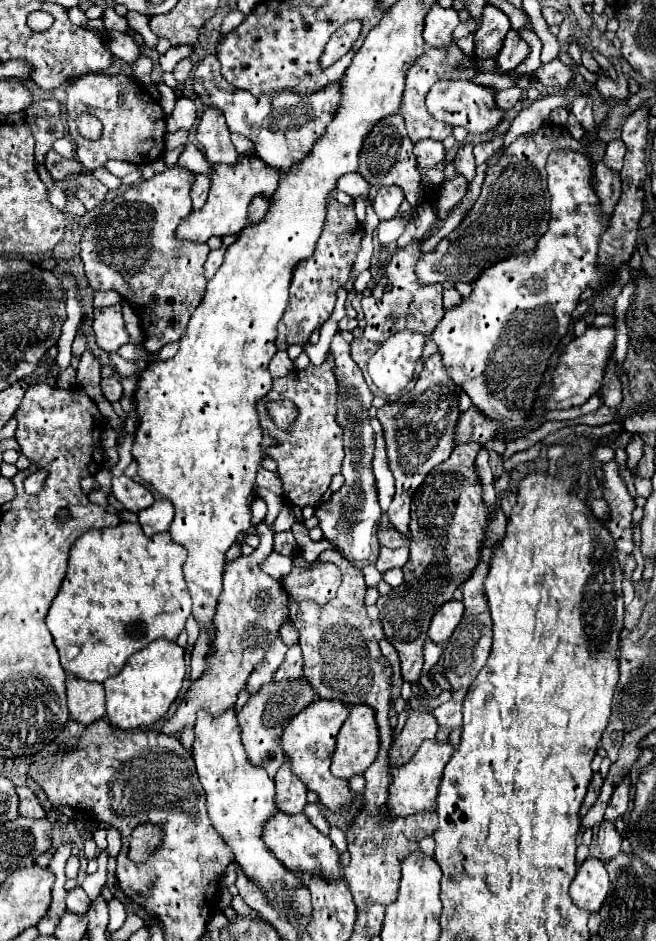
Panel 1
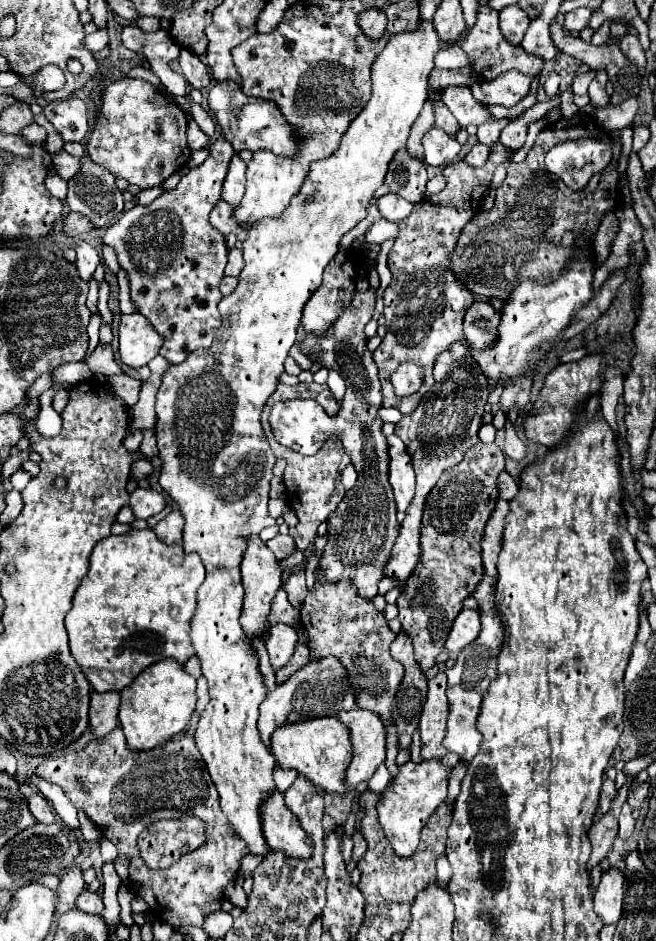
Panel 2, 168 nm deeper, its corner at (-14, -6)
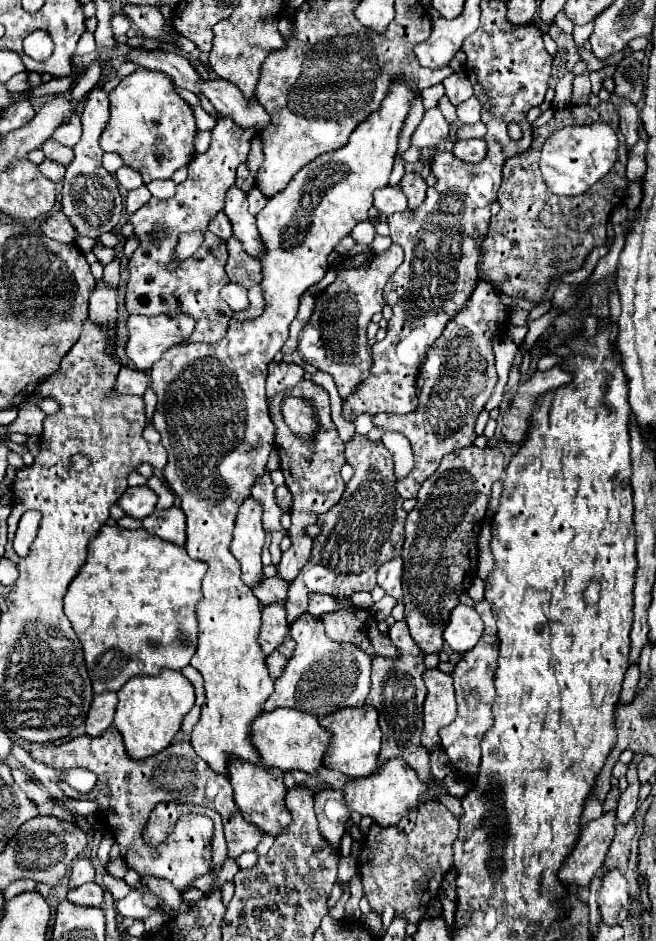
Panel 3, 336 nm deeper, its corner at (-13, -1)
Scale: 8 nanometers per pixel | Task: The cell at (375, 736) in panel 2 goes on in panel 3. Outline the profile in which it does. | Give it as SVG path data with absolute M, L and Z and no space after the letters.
M369 705L357 707L357 709L345 707L325 715L323 719L319 719L319 723L333 733L331 749L325 755L325 767L341 771L351 779L369 777L371 773L375 773L379 751L381 751L381 727L379 727L379 715L375 707L369 707Z

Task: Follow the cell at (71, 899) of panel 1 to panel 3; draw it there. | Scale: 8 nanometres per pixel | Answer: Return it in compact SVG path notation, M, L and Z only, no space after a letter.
M85 883L77 889L71 889L67 893L67 899L75 905L85 905L85 907L99 907L103 903L103 887L97 883Z

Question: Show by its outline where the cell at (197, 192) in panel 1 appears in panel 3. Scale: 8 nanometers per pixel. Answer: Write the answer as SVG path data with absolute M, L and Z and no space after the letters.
M219 211L219 213L209 221L209 231L215 233L217 237L225 239L225 241L233 235L233 233L231 233L231 223L229 223L229 219L227 219L227 215L225 215L223 211Z

